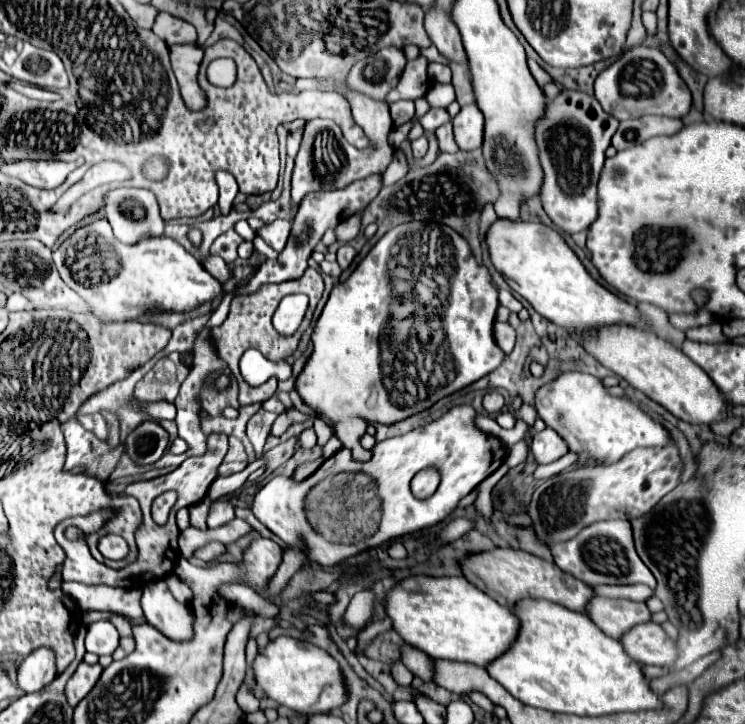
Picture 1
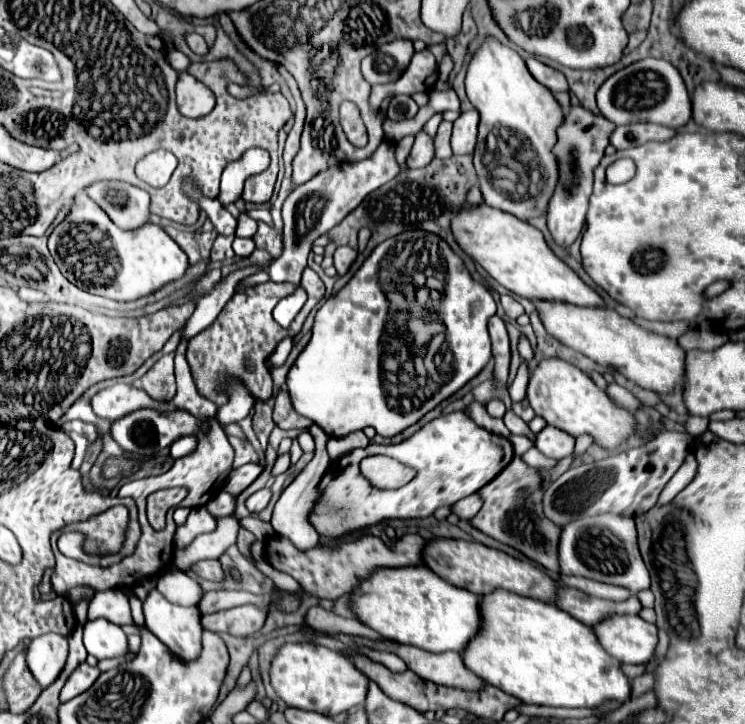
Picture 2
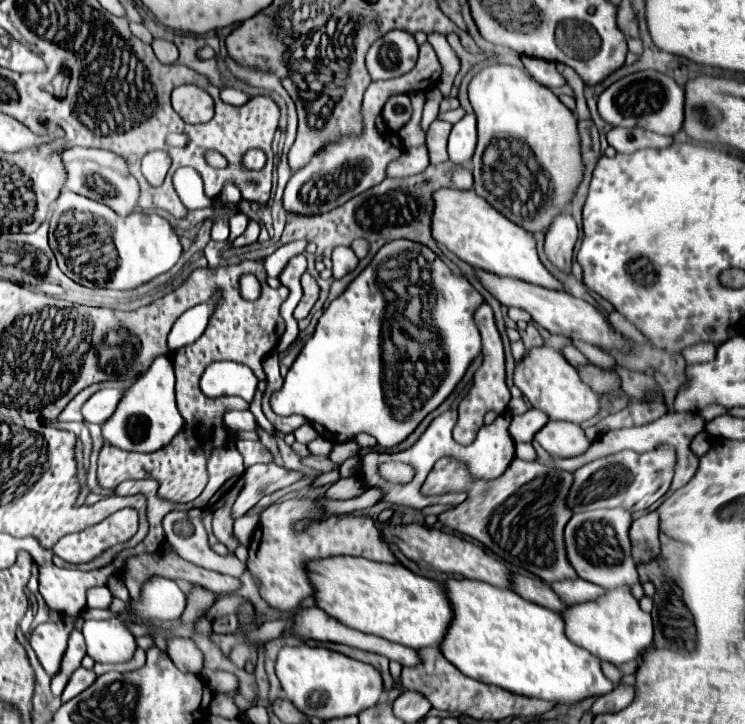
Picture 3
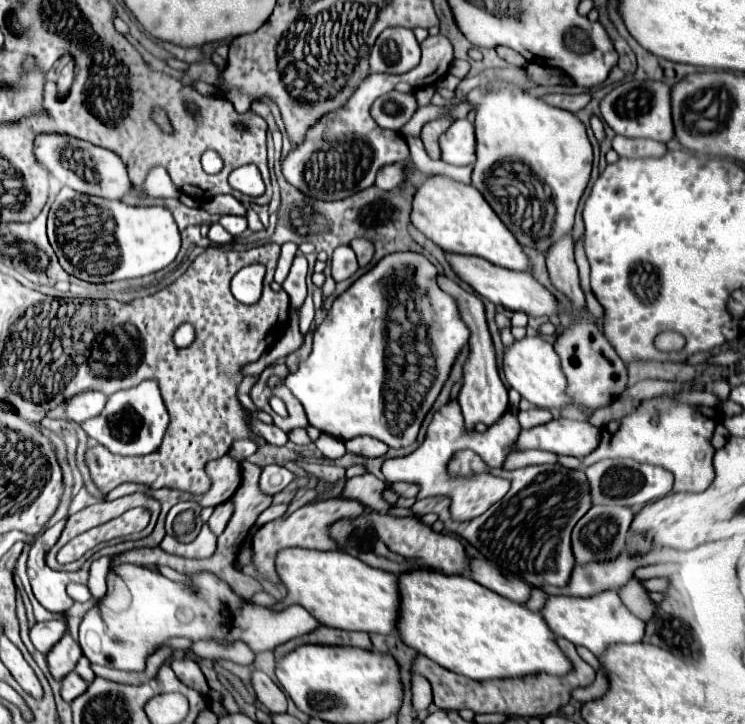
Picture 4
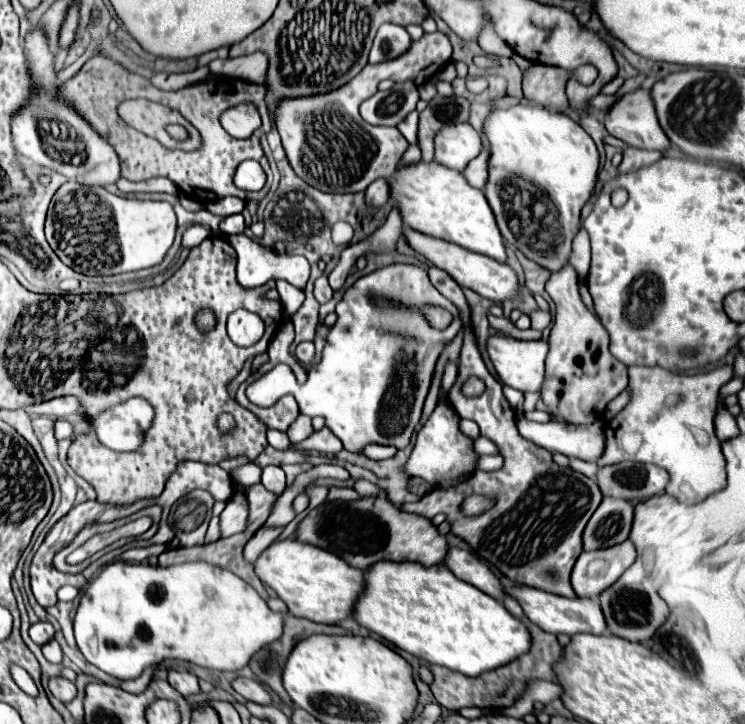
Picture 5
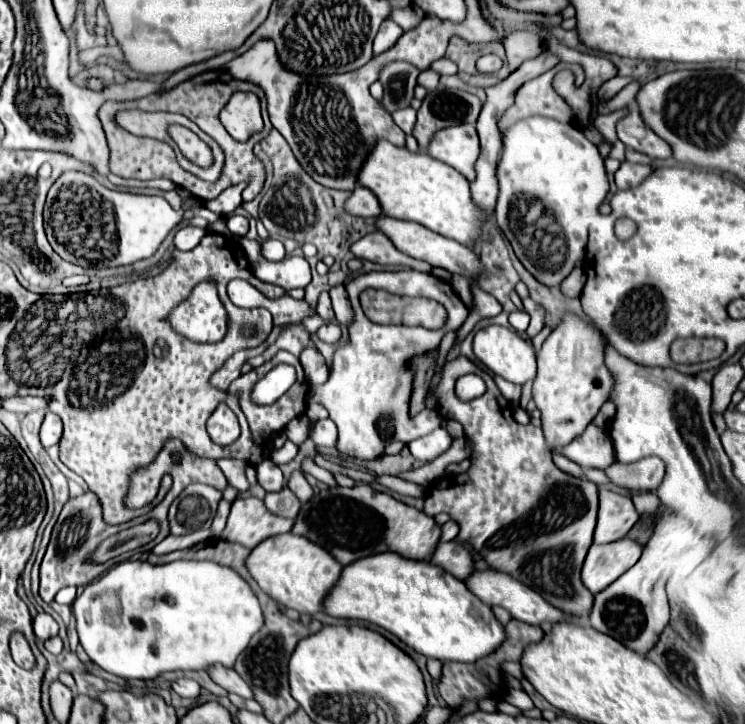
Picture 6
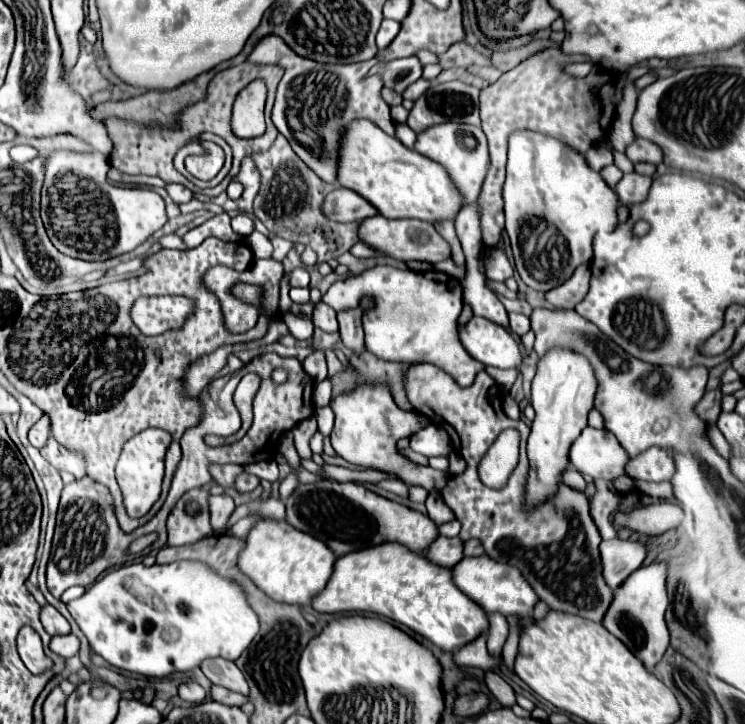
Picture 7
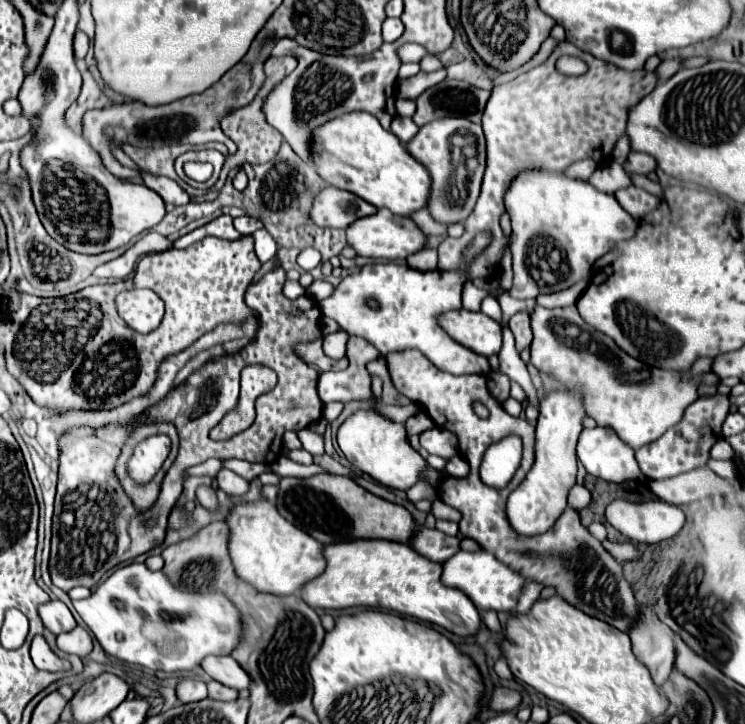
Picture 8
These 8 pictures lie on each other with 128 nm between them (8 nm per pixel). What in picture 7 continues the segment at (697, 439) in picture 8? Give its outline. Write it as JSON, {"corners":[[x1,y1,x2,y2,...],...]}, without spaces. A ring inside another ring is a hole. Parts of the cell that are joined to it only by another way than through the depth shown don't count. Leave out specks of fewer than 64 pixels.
{"corners":[[710,390,702,396,702,400,696,404,694,412,700,416,700,420,706,424,706,428,710,428,712,424,716,424,718,414,720,414,720,404,722,404,722,392,720,390],[648,448,644,450,644,454,638,454,628,462,626,472,634,480,646,480,646,482,670,480,672,474,676,472,674,452,664,448]]}

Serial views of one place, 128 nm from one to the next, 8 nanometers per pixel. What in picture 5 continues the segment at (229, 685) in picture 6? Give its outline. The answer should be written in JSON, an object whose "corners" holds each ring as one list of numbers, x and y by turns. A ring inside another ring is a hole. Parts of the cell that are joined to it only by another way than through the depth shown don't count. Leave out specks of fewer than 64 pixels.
{"corners":[[238,676,232,680,232,688,244,696,246,700,250,702,256,702,256,704,270,704,270,692,256,680,252,678,244,678,244,676]]}

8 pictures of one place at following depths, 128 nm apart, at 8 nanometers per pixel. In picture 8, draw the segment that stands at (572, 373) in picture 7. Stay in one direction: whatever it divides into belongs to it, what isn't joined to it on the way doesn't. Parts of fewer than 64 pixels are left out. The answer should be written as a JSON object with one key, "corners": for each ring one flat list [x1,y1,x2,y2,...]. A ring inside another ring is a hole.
{"corners":[[572,390,550,392,542,400,536,426,536,462,506,504,508,522,520,536,544,534,566,510,568,490,576,484,576,440,582,432,582,418,584,408]]}

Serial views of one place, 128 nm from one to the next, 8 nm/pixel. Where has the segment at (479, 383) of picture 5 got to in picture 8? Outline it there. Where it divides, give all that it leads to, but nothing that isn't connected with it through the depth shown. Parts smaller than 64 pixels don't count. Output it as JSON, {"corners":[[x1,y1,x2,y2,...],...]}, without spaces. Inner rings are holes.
{"corners":[[368,264,360,272,346,276,338,284,334,294,330,298,318,302,318,304,320,304,320,310,326,318,332,318,334,322,338,322,340,328,346,330,348,334,358,334,364,340,368,340,372,346,378,348,380,354,416,348,444,372,450,372,450,374,484,374,486,376,490,372,488,360,484,356,474,354,472,350,460,346,458,342,454,342,444,330,440,330,438,320,436,320,436,316,442,312,462,308,462,288,466,282,468,282,468,274,464,274,464,270,420,272,420,270,414,270,406,264],[368,298,378,302,378,310,372,310,366,304],[374,410,352,414,338,430,338,446,354,468,366,472,386,488,408,490,418,482,418,476,422,474,428,478,430,484,436,484,440,480,440,474,432,472,426,460,408,444,404,424,394,424]]}

